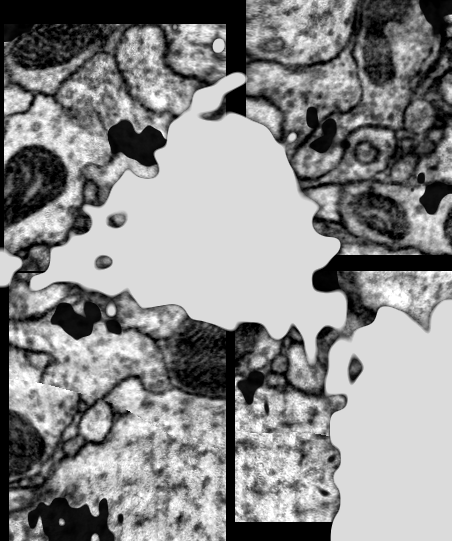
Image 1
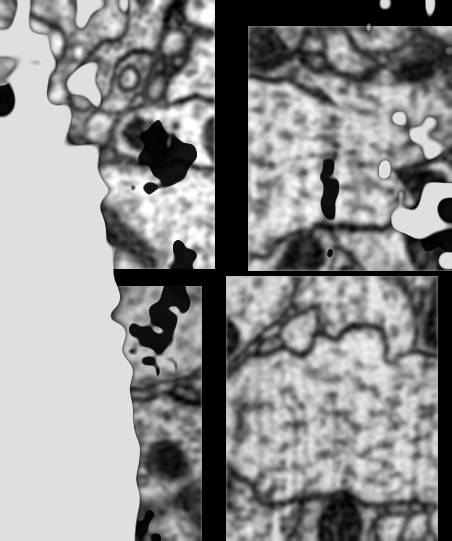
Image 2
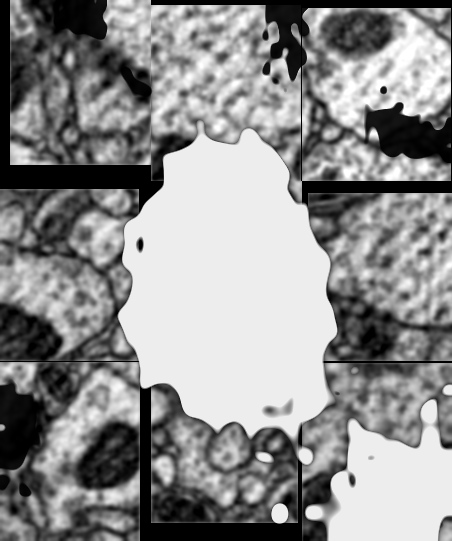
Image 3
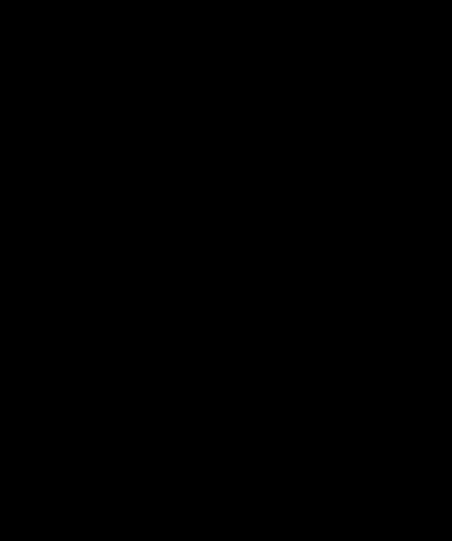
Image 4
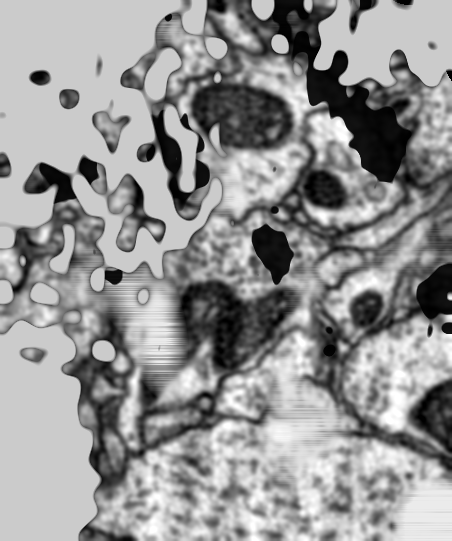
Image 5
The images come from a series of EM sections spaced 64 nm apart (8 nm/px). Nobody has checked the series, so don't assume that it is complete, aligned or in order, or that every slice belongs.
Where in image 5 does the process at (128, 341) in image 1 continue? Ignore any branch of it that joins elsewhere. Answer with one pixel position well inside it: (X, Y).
(274, 383)

